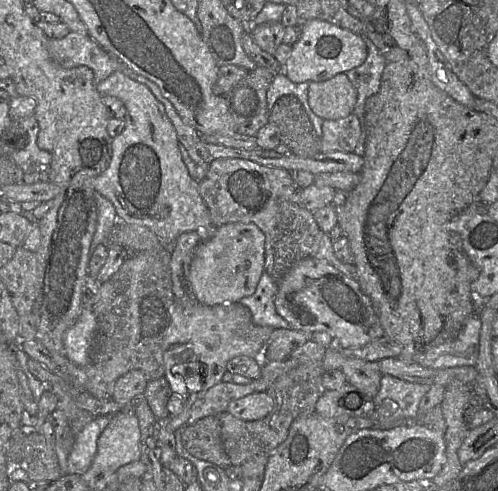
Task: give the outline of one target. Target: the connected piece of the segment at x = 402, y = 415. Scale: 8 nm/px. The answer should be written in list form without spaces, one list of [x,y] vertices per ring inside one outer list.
[[[383,374],[369,417],[373,422],[372,428],[390,429],[416,422],[420,401],[429,388],[427,383],[410,382]]]

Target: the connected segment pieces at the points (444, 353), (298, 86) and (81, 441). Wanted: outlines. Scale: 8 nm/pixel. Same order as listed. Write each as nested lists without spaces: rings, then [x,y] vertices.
[[[473,314],[453,339],[416,348],[412,360],[434,369],[475,366],[480,351],[481,319]]]
[[[279,71],[267,91],[268,122],[277,130],[282,144],[296,156],[311,158],[320,152],[322,119],[309,107],[307,95],[310,82],[293,83],[283,71]]]
[[[97,416],[78,434],[67,461],[66,474],[83,475],[90,468],[97,452],[97,441],[111,416]]]

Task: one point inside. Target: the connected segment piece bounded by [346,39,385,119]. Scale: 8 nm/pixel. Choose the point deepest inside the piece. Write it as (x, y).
(366, 78)

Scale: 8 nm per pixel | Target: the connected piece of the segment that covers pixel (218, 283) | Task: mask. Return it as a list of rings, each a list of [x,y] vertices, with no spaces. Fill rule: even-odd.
[[[252,223],[225,224],[215,228],[213,235],[198,245],[189,265],[189,292],[206,306],[237,303],[255,293],[264,271],[264,233]]]

